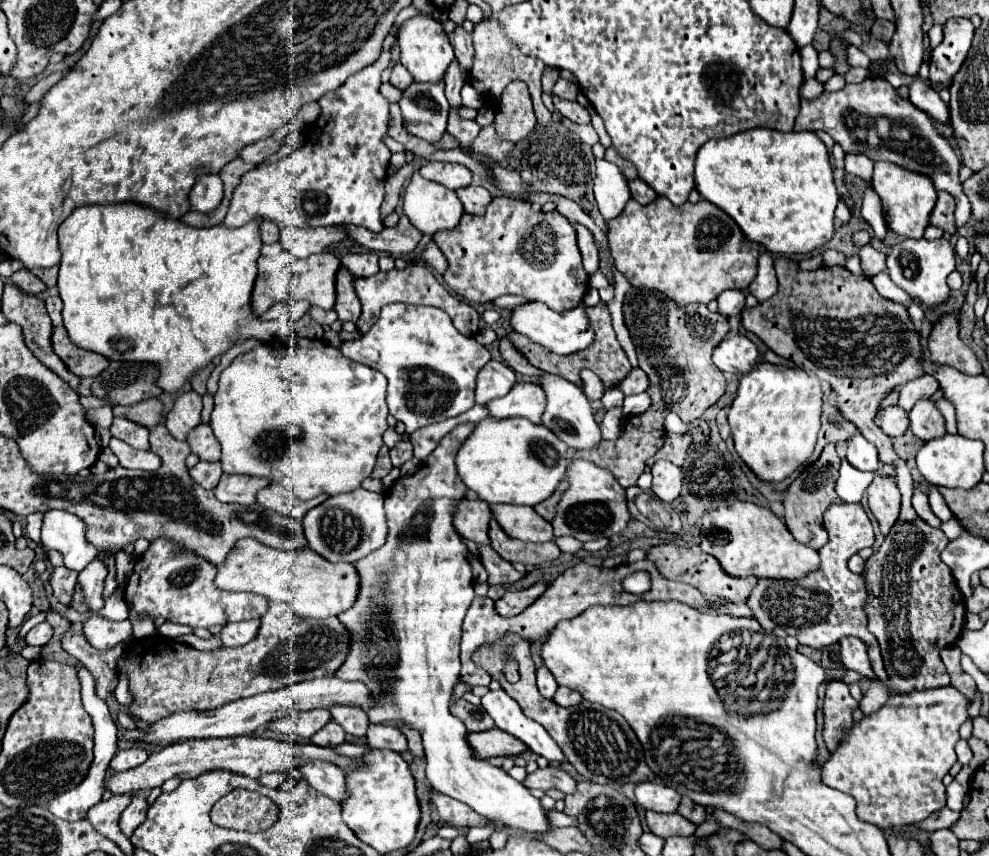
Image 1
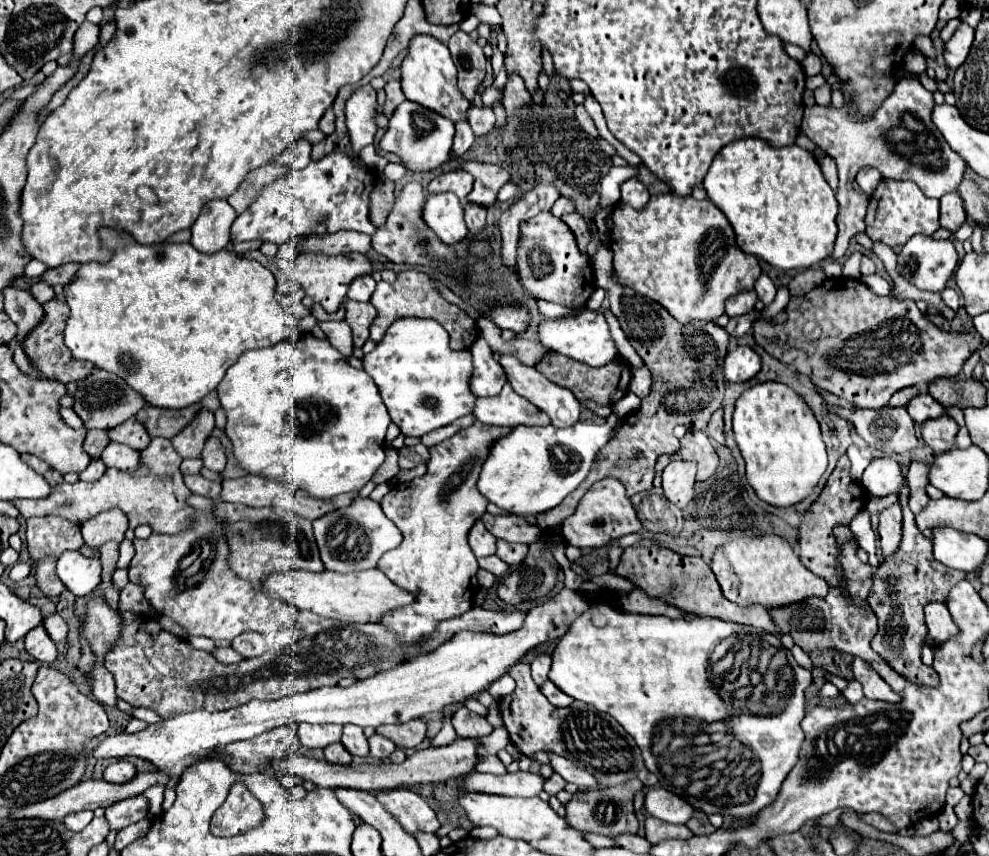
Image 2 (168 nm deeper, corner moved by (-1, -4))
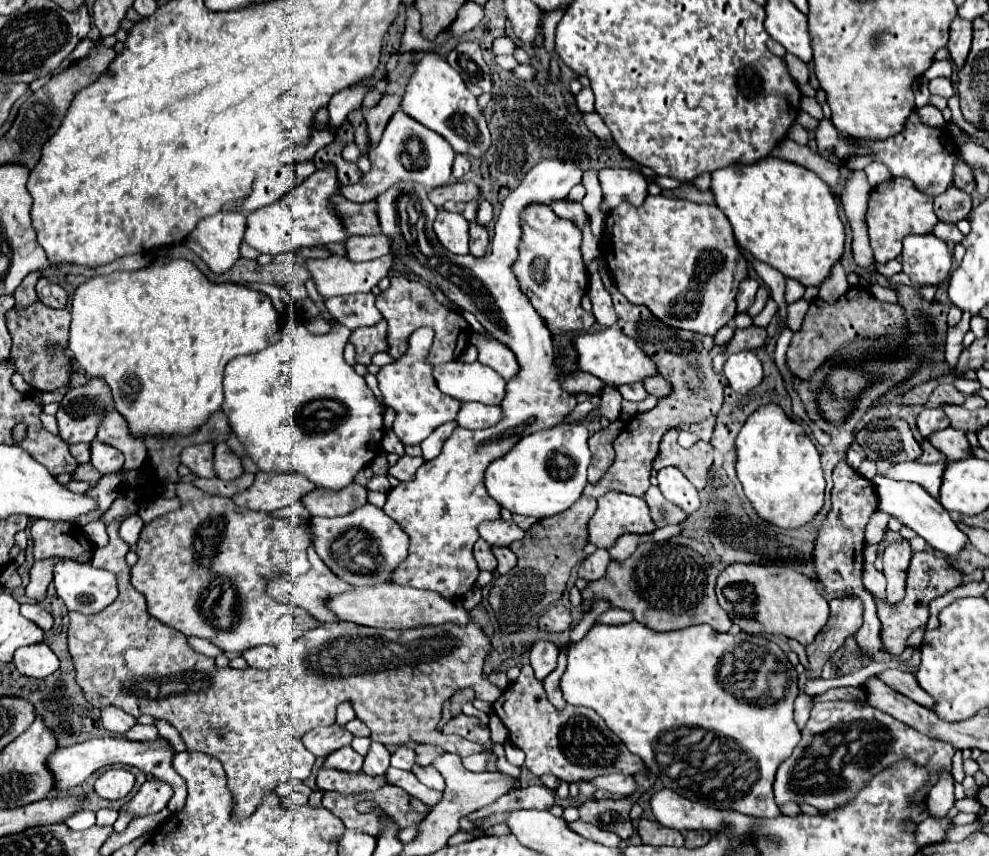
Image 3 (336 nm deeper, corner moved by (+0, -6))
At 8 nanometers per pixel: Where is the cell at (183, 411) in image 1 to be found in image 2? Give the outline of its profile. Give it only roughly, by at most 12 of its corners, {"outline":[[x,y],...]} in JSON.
{"outline":[[201,409],[171,443],[187,457],[201,457],[215,427],[211,411]]}

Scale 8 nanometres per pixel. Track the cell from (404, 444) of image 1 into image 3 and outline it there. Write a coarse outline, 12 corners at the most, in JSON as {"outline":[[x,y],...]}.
{"outline":[[404,455],[388,473],[398,481],[412,481],[422,457]]}

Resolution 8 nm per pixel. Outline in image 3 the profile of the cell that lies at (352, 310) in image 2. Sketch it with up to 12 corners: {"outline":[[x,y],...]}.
{"outline":[[386,321],[356,329],[350,341],[356,359],[370,365],[372,357],[388,351]]}

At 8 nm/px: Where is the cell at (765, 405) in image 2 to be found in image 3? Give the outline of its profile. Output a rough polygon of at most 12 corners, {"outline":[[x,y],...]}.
{"outline":[[760,407],[736,439],[760,519],[810,523],[824,473],[802,425]]}

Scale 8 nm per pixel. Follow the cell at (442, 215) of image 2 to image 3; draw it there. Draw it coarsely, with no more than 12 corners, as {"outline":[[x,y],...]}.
{"outline":[[438,211],[434,233],[448,251],[468,253],[468,221]]}

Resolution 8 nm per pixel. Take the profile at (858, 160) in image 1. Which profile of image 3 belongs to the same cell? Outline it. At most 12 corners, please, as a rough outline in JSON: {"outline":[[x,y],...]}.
{"outline":[[878,161],[866,169],[870,185],[880,185],[892,177],[890,169]]}

